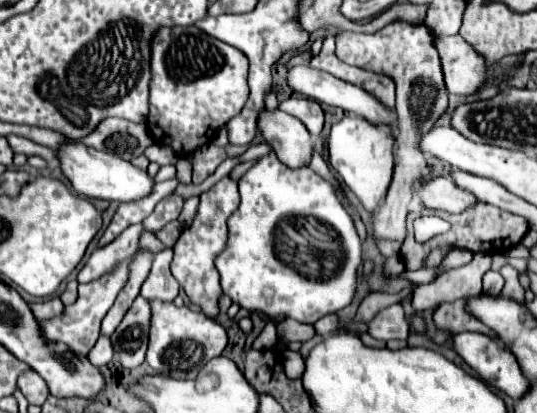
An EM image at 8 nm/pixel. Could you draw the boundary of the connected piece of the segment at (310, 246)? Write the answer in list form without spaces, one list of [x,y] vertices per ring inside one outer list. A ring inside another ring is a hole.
[[[275,154],[263,156],[239,180],[241,204],[229,218],[229,240],[225,250],[215,258],[221,274],[223,292],[249,312],[265,312],[267,316],[287,316],[305,324],[333,314],[351,304],[357,288],[357,268],[361,264],[361,240],[355,232],[351,216],[339,204],[333,186],[311,168],[291,170],[281,164]]]

